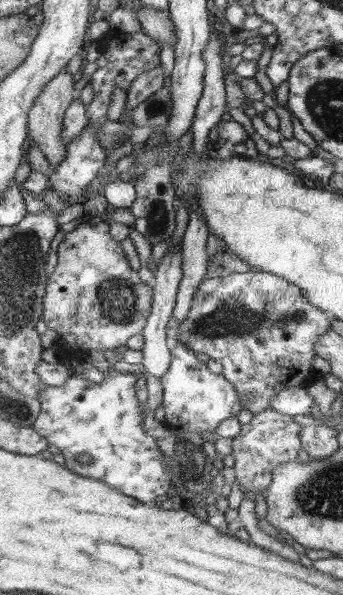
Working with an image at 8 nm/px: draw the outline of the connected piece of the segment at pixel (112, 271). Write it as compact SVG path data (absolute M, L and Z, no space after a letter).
M94 216L82 221L74 230L65 234L58 246L57 255L58 265L47 280L42 299L41 320L47 324L47 328L58 334L58 340L68 344L65 347L68 348L66 353L62 346L57 345L58 351L62 352L60 357L64 364L73 359L87 359L90 350L104 353L106 350L120 348L128 339L141 334L153 305L153 288L139 278L136 270L132 270L121 243L111 237L107 221Z

